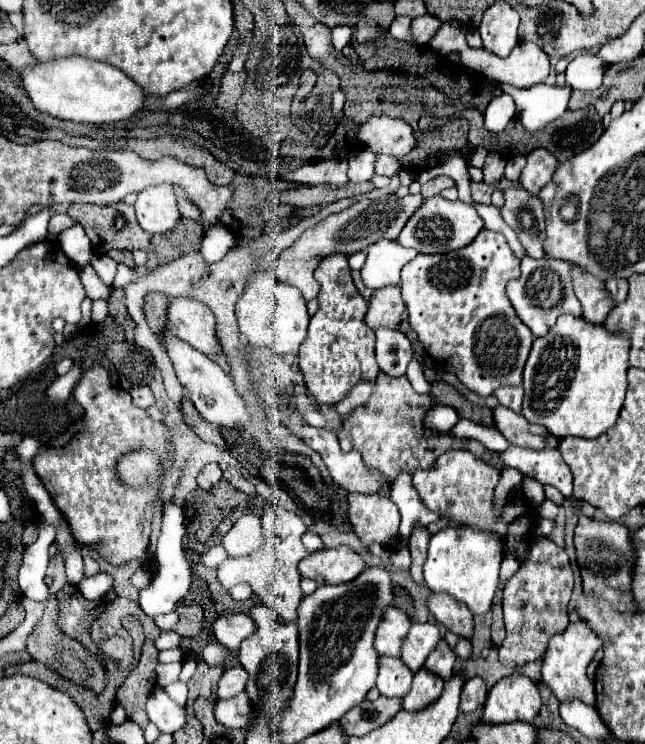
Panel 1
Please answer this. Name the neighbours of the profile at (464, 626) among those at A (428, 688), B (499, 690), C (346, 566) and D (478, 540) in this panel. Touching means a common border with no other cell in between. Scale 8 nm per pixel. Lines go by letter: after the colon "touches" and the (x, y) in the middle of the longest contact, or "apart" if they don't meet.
A: apart
B: apart
C: apart
D: touches (454, 598)

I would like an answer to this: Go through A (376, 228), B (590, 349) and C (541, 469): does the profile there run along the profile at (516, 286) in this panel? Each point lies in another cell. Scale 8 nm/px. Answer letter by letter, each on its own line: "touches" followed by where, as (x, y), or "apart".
A: apart
B: touches (555, 322)
C: apart

